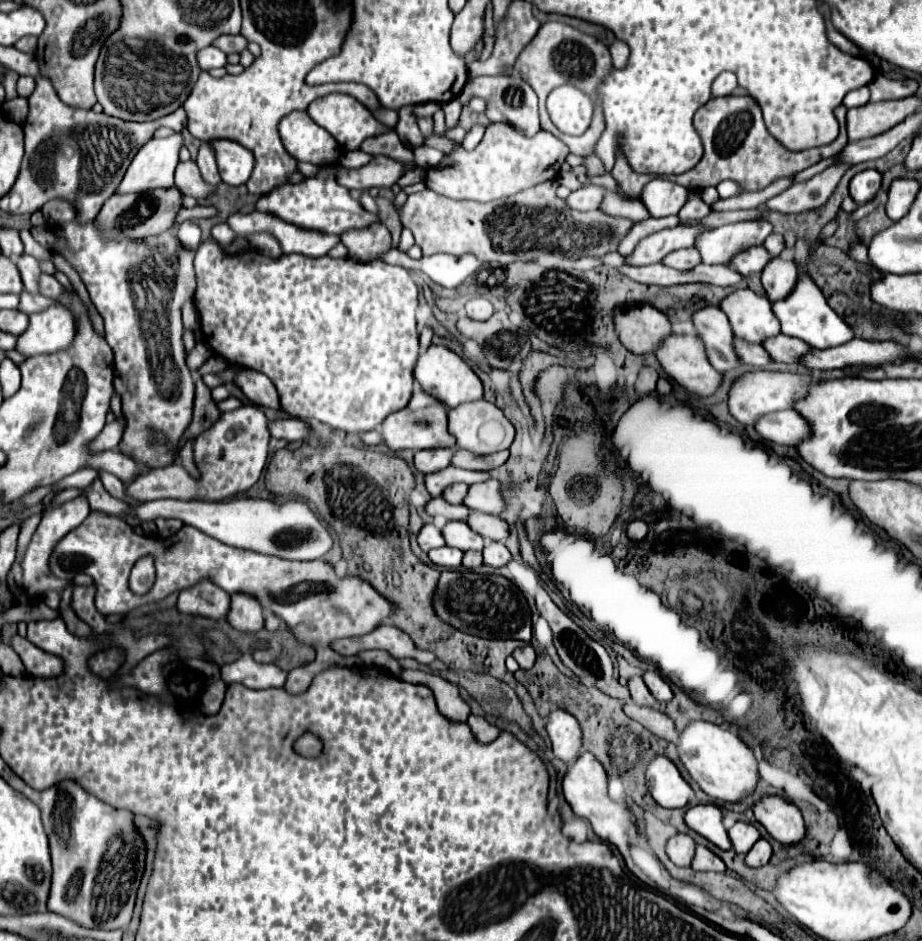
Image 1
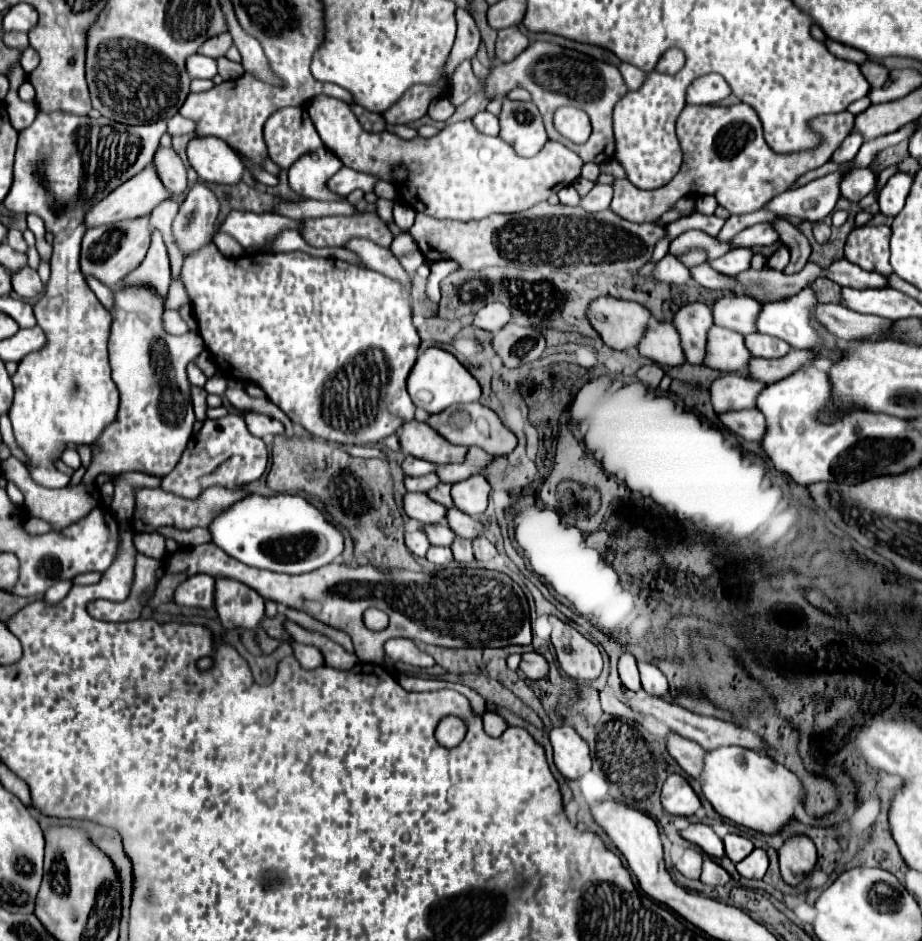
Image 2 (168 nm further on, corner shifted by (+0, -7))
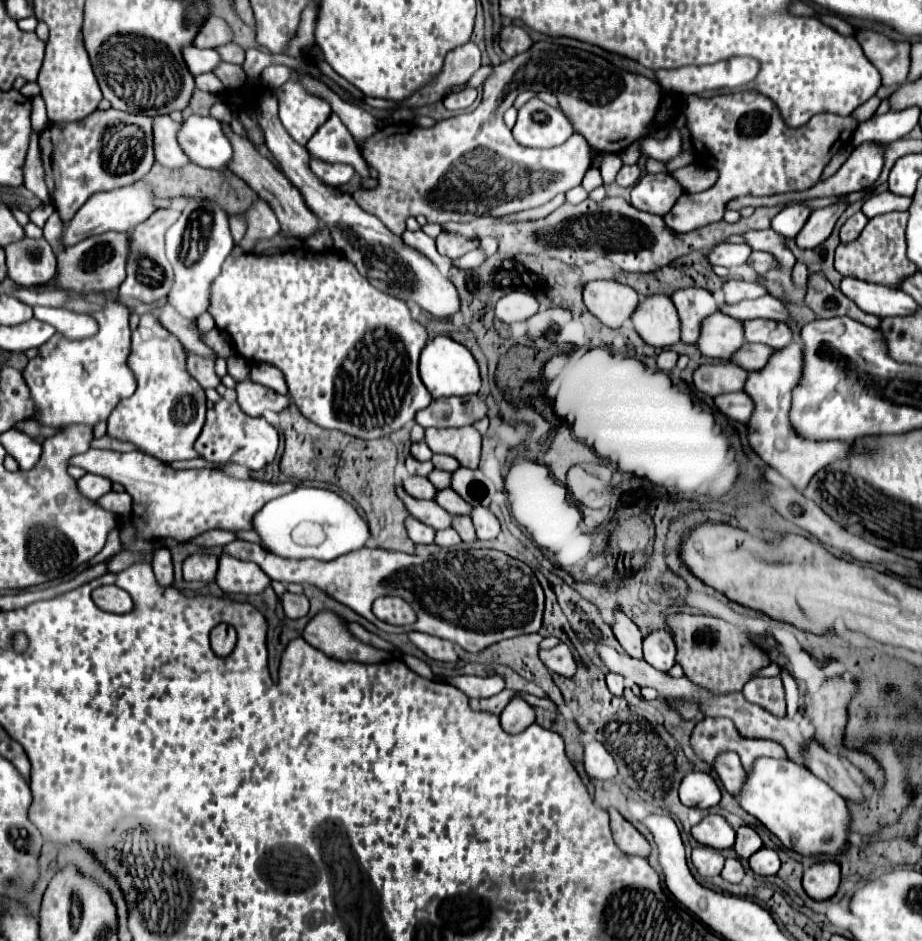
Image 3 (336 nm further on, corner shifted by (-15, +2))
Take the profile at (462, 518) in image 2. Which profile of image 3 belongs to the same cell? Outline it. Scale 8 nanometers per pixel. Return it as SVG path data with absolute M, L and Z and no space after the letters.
M442 489L436 495L436 503L440 503L440 507L444 507L450 515L470 515L472 513L472 505L468 505L458 493L454 493L454 489Z

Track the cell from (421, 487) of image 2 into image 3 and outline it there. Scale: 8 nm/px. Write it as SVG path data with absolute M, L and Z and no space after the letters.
M414 457L406 459L406 469L410 475L420 475L420 477L428 477L428 473L434 471L434 465L430 461L416 461Z

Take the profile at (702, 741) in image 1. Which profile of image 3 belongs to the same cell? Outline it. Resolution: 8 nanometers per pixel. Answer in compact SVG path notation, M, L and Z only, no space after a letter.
M758 757L746 771L746 781L736 795L736 801L746 813L764 823L784 847L802 855L836 855L846 845L850 813L844 797L812 775L806 767L790 759Z

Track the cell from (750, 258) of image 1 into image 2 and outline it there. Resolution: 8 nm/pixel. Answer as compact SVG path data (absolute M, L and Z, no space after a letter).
M735 248L735 250L727 252L725 256L711 260L709 264L713 266L713 270L717 270L721 274L737 276L737 274L749 270L751 256L753 256L753 250L749 250L749 248Z

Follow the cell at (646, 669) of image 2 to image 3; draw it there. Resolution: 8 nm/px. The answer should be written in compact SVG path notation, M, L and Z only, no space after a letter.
M658 629L644 637L644 659L660 671L670 671L676 665L676 645L668 631Z

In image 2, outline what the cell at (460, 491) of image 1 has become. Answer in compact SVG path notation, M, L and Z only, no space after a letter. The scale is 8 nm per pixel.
M437 484L433 490L429 490L429 492L427 492L427 496L429 496L431 500L435 500L435 502L443 504L445 508L451 508L451 506L453 506L453 502L451 502L449 490L451 490L451 486L449 486L449 484Z

